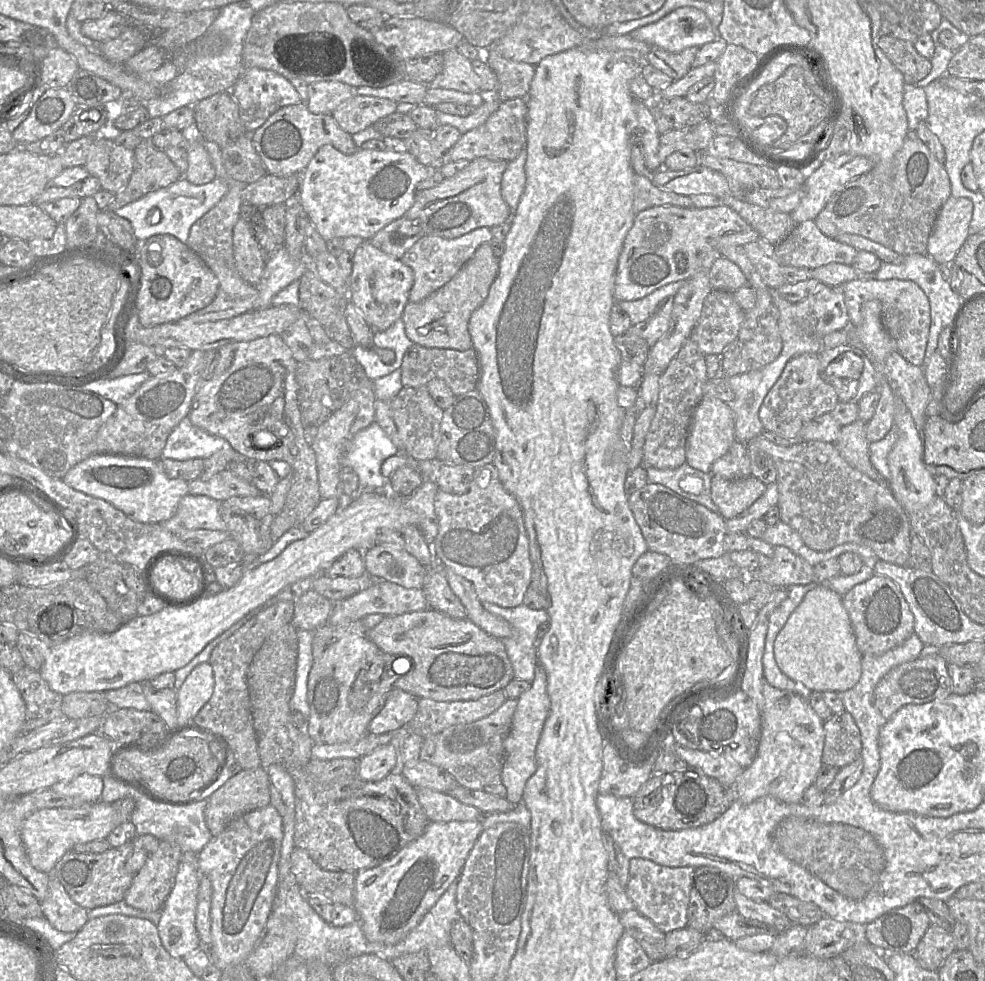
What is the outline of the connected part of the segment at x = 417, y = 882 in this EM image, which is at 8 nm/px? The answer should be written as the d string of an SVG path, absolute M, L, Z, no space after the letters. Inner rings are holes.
M481 819L472 821L430 821L424 833L382 864L355 874L354 909L369 942L396 944L413 930L435 905L448 886L458 879L467 855L482 832Z

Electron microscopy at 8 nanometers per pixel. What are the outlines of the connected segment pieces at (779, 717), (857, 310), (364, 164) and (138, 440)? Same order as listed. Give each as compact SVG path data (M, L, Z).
M765 678L762 691L765 705L761 712L758 751L752 764L736 780L735 799L744 805L764 796L772 796L787 804L802 803L804 792L814 784L823 764L824 721L811 708L808 699L772 687Z
M857 279L842 285L850 326L862 321L862 306L870 300L881 302L881 321L888 334L895 340L897 352L910 364L921 367L930 329L930 304L923 290L913 281L889 279Z
M326 144L319 148L302 173L298 189L299 200L309 221L325 241L350 236L369 241L390 222L405 216L414 203L417 185L432 176L435 170L437 169L419 163L408 151L357 149L355 153L345 155Z
M191 352L186 364L173 372L150 376L117 410L96 434L97 454L114 454L158 460L172 430L188 416L197 383L205 365L205 352Z

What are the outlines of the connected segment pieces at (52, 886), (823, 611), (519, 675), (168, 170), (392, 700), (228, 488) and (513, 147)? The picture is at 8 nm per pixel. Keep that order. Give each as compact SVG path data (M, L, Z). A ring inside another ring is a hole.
M49 874L47 896L41 901L43 916L63 932L78 932L89 920L88 910L75 903L60 881Z
M818 584L803 598L774 641L774 657L779 669L790 679L801 682L811 692L843 692L857 684L862 674L863 654L859 651L842 596Z
M480 602L483 607L506 620L511 628L512 635L510 637L502 638L508 658L512 664L514 679L524 680L532 683L535 677L535 668L537 664L537 650L538 650L538 632L537 629L540 625L549 622L549 615L545 609L533 610L521 604L513 608L504 608L489 602Z
M141 140L134 149L135 168L127 186L114 195L107 206L109 211L134 202L144 195L167 187L181 178L181 173L164 150L158 149L150 140Z
M393 688L382 709L370 721L369 733L391 733L401 727L407 727L417 712L418 700L419 698L404 690Z
M228 468L217 473L208 481L197 478L188 483L188 494L203 495L223 502L235 496L258 496L261 492L251 483L245 481Z
M525 98L503 100L484 124L460 136L458 141L444 154L444 163L461 159L472 161L480 157L510 162L525 147L526 139L527 100Z

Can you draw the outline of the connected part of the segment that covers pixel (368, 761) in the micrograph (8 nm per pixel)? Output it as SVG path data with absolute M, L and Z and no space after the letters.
M387 743L358 759L357 777L364 781L379 781L396 769L398 748Z

